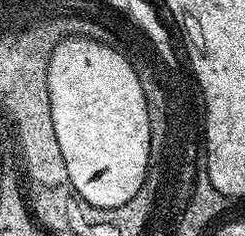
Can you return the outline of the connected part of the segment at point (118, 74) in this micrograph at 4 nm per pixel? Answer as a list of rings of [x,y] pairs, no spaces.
[[[74,42],[65,44],[60,52],[52,59],[52,79],[54,79],[54,93],[52,96],[52,110],[56,112],[58,125],[56,132],[60,132],[60,148],[64,148],[64,160],[68,160],[68,172],[72,172],[72,180],[76,180],[76,188],[92,200],[92,204],[120,204],[140,188],[140,179],[144,177],[144,156],[148,156],[148,116],[144,116],[144,96],[140,96],[140,84],[136,84],[136,76],[132,76],[132,68],[116,56],[112,48],[100,48],[100,45],[89,45]]]

